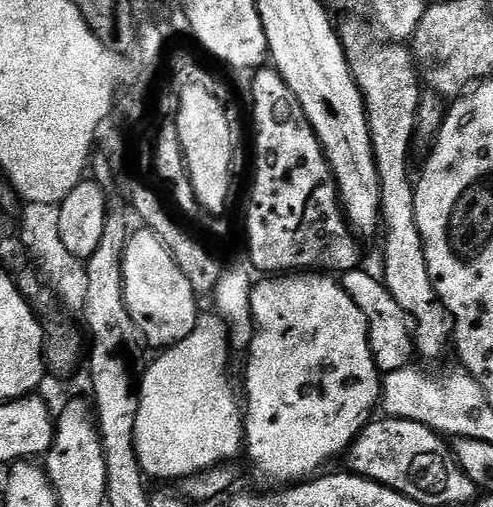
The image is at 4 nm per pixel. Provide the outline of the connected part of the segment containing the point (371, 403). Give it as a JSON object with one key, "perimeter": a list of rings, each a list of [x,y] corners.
{"perimeter":[[[282,273],[277,277],[266,277],[263,283],[258,283],[249,292],[250,296],[250,313],[252,316],[252,324],[254,323],[254,340],[250,343],[250,360],[246,363],[246,399],[244,403],[244,455],[250,458],[250,463],[254,466],[254,475],[263,483],[263,488],[266,489],[281,489],[288,487],[296,483],[303,482],[311,477],[317,476],[319,472],[323,470],[322,467],[329,459],[345,456],[346,452],[350,450],[352,444],[354,444],[354,438],[356,438],[361,431],[366,428],[367,423],[370,422],[372,416],[375,414],[376,408],[379,406],[382,398],[382,379],[380,378],[380,372],[377,365],[374,363],[372,357],[372,349],[370,348],[370,338],[368,337],[368,325],[366,324],[366,318],[364,313],[360,313],[360,309],[356,305],[356,301],[352,301],[352,297],[342,287],[341,282],[337,278],[331,277],[326,273]]]}

